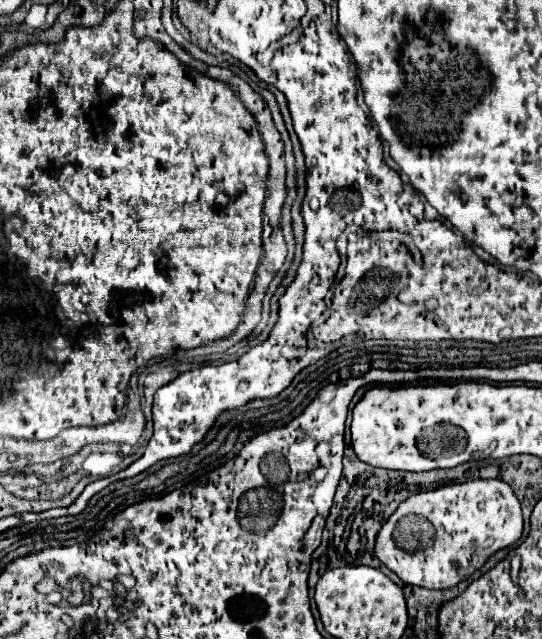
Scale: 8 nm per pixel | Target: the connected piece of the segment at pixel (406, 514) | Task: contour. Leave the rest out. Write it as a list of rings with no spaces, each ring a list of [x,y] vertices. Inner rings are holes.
[[[470,480],[406,498],[376,536],[376,558],[406,584],[428,590],[454,588],[480,570],[486,560],[522,536],[522,510],[502,480]]]

